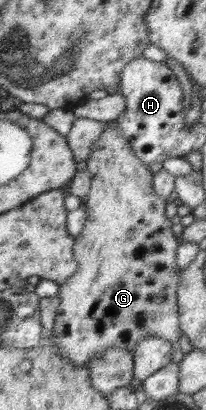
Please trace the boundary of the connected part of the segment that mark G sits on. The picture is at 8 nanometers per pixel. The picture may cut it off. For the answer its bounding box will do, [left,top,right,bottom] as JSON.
[53,121,183,368]

